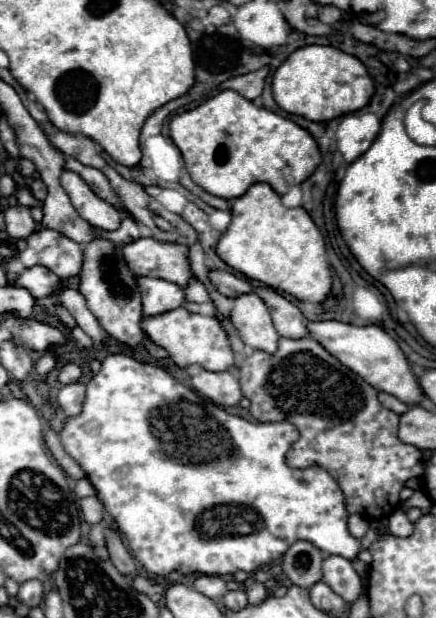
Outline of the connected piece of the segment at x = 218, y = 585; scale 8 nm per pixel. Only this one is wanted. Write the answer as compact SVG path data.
M198 575L194 581L194 587L210 599L220 599L228 591L226 581L222 577L214 577L214 575Z

